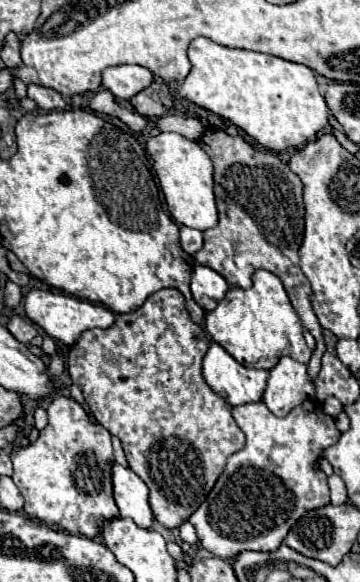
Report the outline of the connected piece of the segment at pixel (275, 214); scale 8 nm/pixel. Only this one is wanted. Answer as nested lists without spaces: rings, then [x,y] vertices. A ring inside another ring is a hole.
[[[208,127],[198,139],[198,145],[214,163],[214,195],[220,221],[216,227],[204,231],[204,247],[194,255],[194,263],[218,271],[232,287],[242,289],[252,285],[252,273],[256,269],[278,275],[302,325],[316,337],[316,349],[307,365],[308,375],[314,380],[326,347],[320,323],[310,305],[312,287],[300,269],[298,249],[304,235],[302,181],[276,153],[254,149],[240,135],[230,137],[222,129]]]

